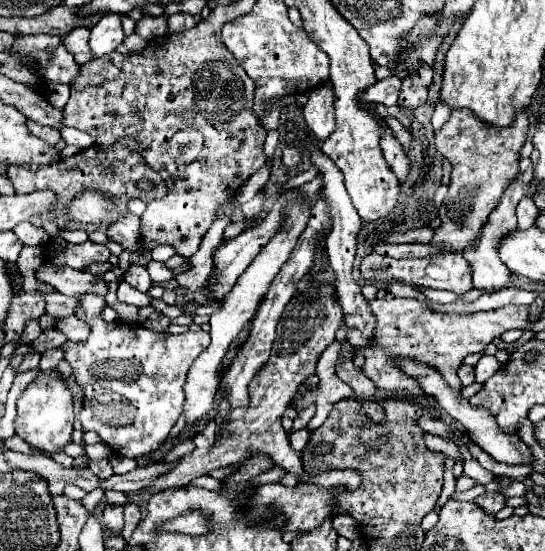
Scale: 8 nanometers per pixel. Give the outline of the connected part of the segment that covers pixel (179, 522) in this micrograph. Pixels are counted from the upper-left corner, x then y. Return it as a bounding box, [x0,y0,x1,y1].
[163,511,209,535]

